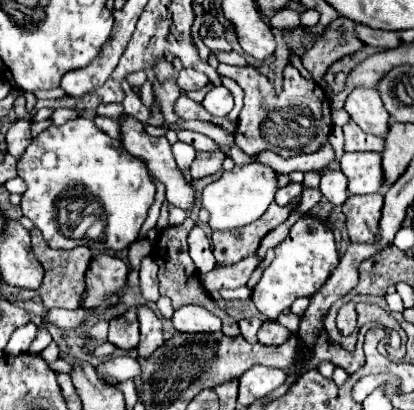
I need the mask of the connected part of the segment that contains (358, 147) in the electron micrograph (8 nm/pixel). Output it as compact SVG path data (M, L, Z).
M348 122L344 126L344 150L346 152L382 152L384 150L384 138L380 136L372 136L372 134L366 134L364 130L358 128L358 124L354 122Z

